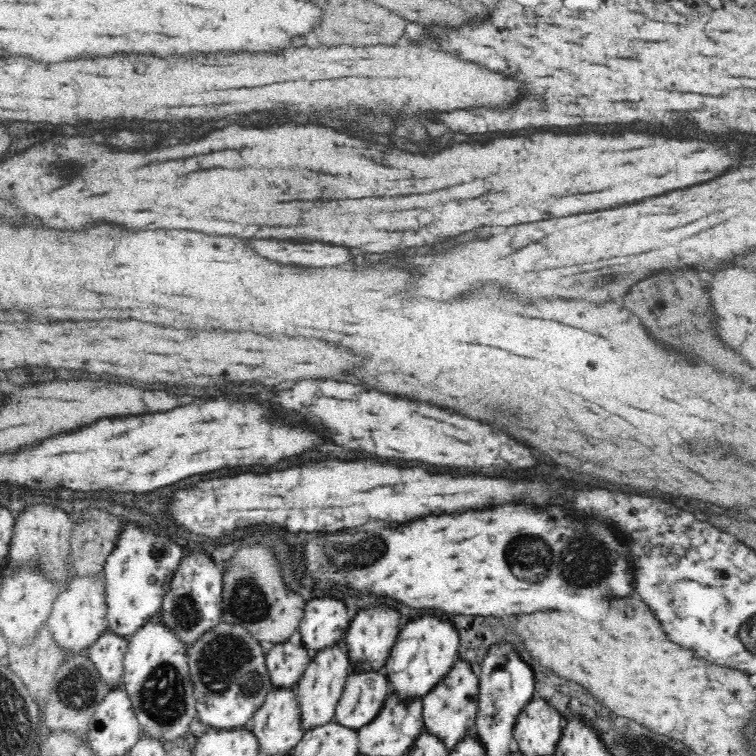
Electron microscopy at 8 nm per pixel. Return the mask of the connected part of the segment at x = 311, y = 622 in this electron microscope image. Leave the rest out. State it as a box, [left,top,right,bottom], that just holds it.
[296,594,352,657]

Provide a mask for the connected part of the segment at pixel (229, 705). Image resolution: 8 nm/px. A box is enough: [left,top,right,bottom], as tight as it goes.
[186,622,273,733]

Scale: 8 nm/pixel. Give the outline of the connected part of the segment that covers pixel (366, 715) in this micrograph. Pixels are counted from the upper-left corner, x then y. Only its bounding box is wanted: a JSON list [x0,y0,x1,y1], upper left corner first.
[334,671,390,732]

